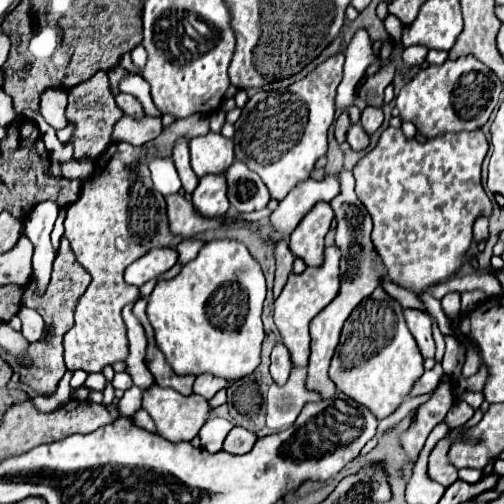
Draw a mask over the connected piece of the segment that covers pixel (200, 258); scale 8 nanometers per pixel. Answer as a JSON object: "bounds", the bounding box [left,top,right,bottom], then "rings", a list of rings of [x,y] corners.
{"bounds":[148,240,264,382],"rings":[[[212,240],[202,246],[192,262],[182,266],[176,278],[156,284],[148,302],[148,320],[156,332],[158,348],[176,374],[210,372],[234,382],[252,374],[260,364],[264,298],[262,268],[244,244]]]}

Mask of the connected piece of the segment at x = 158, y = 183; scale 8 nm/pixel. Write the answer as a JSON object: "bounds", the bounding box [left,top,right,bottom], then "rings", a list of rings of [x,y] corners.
{"bounds":[148,158,180,196],"rings":[[[152,158],[148,162],[148,168],[150,168],[150,174],[152,174],[152,182],[154,182],[154,188],[162,194],[162,196],[170,196],[170,194],[176,194],[180,190],[180,178],[178,178],[178,172],[172,164],[170,158]]]}

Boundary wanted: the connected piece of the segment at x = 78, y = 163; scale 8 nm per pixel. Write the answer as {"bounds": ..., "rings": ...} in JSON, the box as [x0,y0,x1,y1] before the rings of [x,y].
{"bounds":[62,160,94,180],"rings":[[[70,160],[62,166],[62,176],[64,178],[78,178],[78,180],[86,180],[90,176],[90,172],[94,172],[94,162],[90,160]]]}

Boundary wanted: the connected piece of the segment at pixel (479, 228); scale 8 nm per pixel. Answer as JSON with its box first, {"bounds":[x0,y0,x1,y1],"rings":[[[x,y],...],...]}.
{"bounds":[474,216,488,242],"rings":[[[480,216],[474,224],[474,240],[476,242],[482,242],[482,240],[488,240],[488,220],[484,216]]]}

